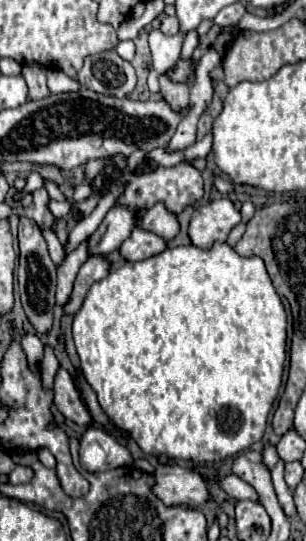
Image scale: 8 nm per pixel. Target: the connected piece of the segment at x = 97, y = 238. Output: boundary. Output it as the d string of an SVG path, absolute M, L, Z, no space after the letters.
M115 204L97 232L91 234L89 240L89 252L91 254L111 254L121 246L121 242L131 234L131 230L137 226L135 212L129 210L127 206Z

